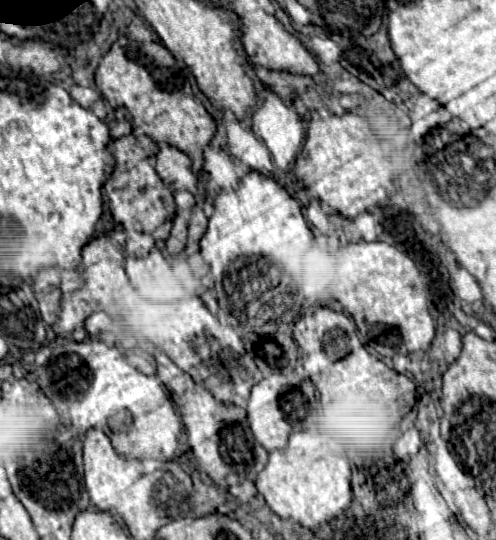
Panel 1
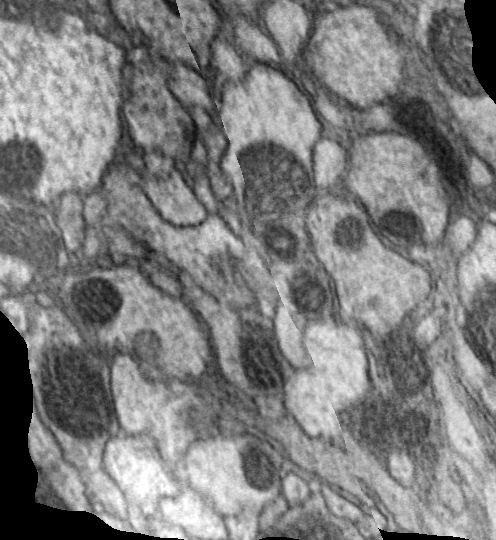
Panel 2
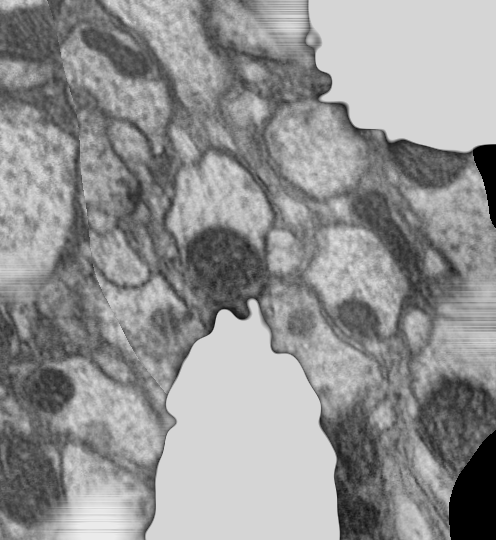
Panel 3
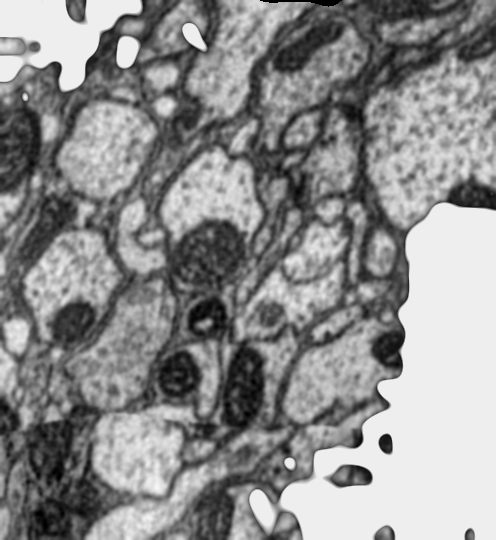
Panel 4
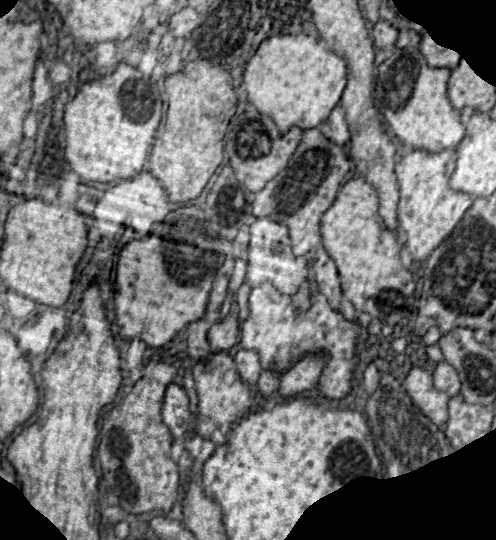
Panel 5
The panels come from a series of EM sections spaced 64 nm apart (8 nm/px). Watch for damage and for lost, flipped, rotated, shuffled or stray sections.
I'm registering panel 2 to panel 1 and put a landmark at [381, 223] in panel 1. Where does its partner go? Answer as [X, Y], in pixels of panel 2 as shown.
[390, 112]

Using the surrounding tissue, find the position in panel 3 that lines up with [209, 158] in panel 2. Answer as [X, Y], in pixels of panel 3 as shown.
[153, 219]

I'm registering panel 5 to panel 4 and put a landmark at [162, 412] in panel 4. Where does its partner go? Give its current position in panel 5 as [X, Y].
[265, 99]

